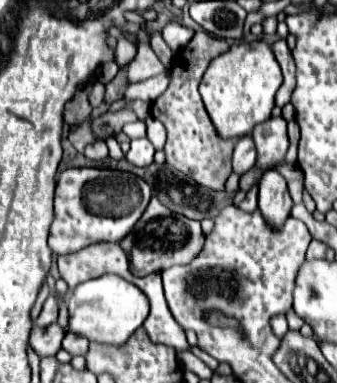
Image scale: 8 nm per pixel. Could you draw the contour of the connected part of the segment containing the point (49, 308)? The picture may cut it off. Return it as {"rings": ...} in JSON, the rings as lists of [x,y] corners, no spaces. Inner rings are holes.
{"rings":[[[51,295],[46,300],[46,303],[44,303],[42,313],[38,315],[38,319],[36,319],[34,323],[36,323],[38,327],[46,327],[46,325],[50,325],[50,323],[56,323],[56,319],[58,319],[58,311],[60,311],[60,307],[58,307],[58,299]]]}

